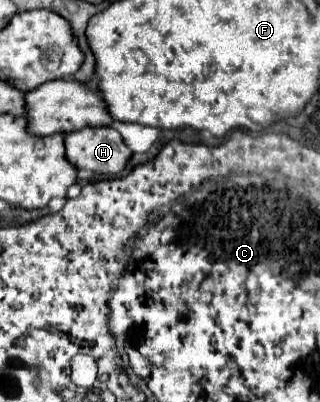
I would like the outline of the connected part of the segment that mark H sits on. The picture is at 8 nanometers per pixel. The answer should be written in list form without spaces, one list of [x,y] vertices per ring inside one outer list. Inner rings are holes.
[[[86,127],[68,133],[64,143],[66,157],[76,169],[86,169],[98,175],[120,173],[132,157],[132,151],[124,145],[122,135],[114,127]]]

